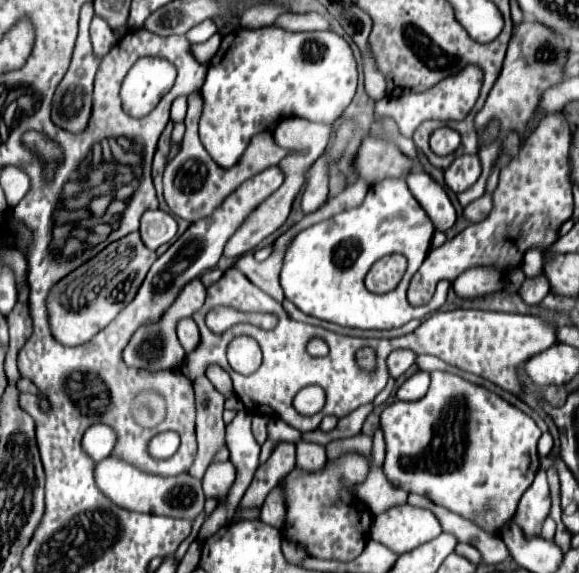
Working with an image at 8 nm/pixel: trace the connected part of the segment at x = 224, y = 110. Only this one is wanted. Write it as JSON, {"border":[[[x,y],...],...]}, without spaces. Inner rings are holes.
{"border":[[[275,27],[261,29],[239,29],[223,37],[221,47],[209,65],[207,79],[201,87],[203,113],[199,121],[199,137],[213,161],[231,169],[245,153],[253,135],[271,129],[285,117],[301,117],[315,123],[335,123],[343,109],[351,103],[357,89],[357,65],[349,43],[333,31],[311,31],[311,33],[285,33]]]}

